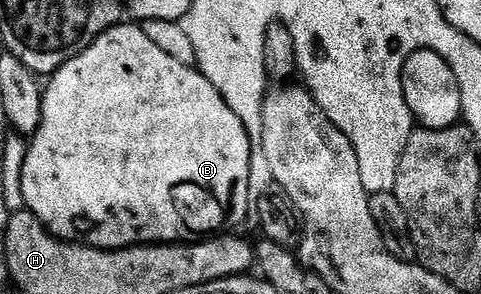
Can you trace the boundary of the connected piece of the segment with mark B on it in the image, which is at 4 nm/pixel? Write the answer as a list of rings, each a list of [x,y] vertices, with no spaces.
[[[122,22],[107,29],[87,50],[71,58],[58,72],[48,77],[41,98],[41,121],[32,132],[25,150],[23,162],[23,198],[25,207],[33,213],[44,228],[58,240],[83,244],[90,248],[116,250],[150,244],[175,244],[196,242],[202,238],[220,233],[221,228],[230,220],[241,224],[245,215],[250,215],[249,175],[251,174],[251,142],[243,122],[239,122],[235,110],[223,102],[223,94],[207,82],[207,78],[192,64],[178,62],[164,50],[159,50],[151,38],[147,38],[144,27],[133,22]]]

